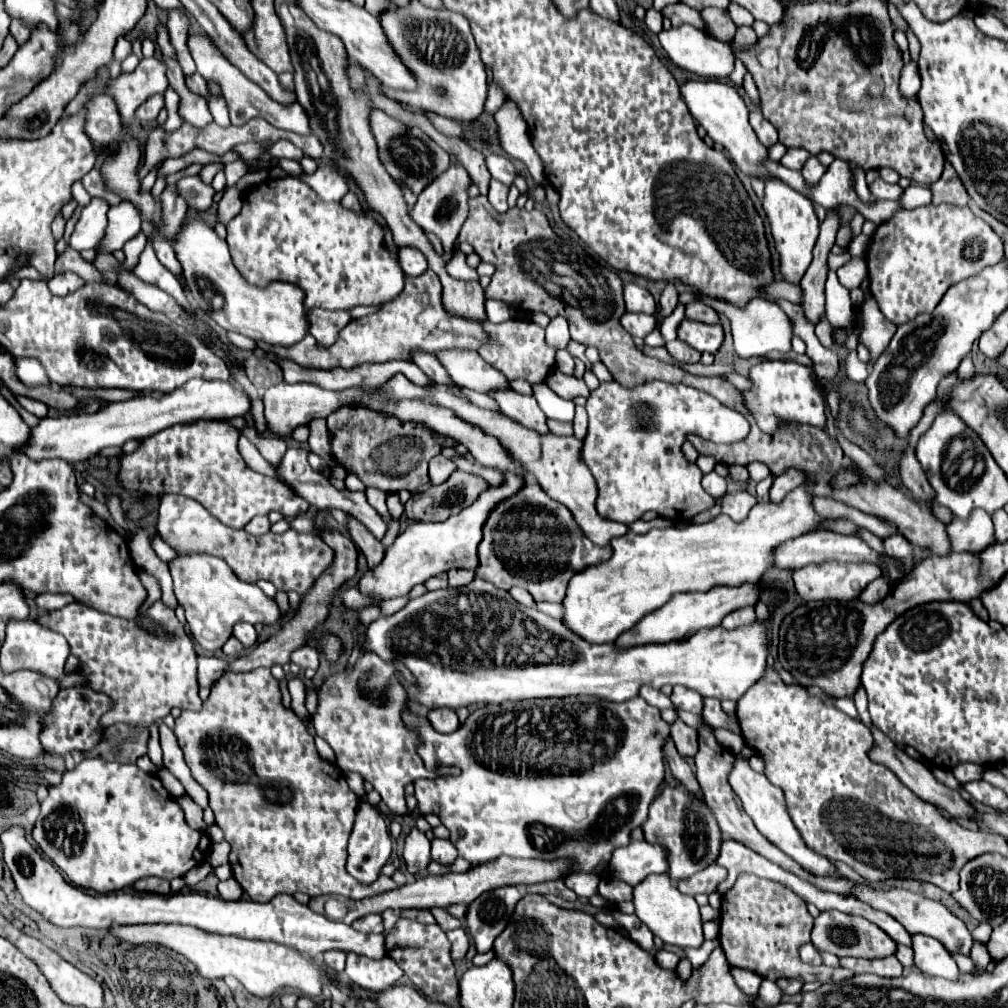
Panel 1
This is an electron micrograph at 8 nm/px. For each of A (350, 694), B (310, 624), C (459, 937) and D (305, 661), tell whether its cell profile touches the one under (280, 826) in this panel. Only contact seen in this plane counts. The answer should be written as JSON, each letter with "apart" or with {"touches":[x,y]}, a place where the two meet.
{"A":{"touches":[339,768]},"B":{"touches":[248,671]},"C":"apart","D":"apart"}

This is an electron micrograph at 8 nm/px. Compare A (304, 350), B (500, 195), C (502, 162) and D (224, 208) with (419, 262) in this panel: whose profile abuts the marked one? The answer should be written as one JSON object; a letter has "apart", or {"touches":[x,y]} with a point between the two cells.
{"A":{"touches":[417,275]},"B":"apart","C":"apart","D":"apart"}

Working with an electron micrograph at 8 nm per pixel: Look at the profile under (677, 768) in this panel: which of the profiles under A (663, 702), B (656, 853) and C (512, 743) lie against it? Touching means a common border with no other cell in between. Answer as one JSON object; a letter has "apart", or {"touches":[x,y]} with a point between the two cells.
{"A":"apart","B":"apart","C":{"touches":[664,750]}}

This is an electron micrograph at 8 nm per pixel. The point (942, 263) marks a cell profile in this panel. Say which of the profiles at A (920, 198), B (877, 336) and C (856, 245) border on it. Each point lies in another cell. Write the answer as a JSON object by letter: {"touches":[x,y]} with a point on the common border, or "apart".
{"A":{"touches":[916,207]},"B":{"touches":[882,313]},"C":{"touches":[867,247]}}

